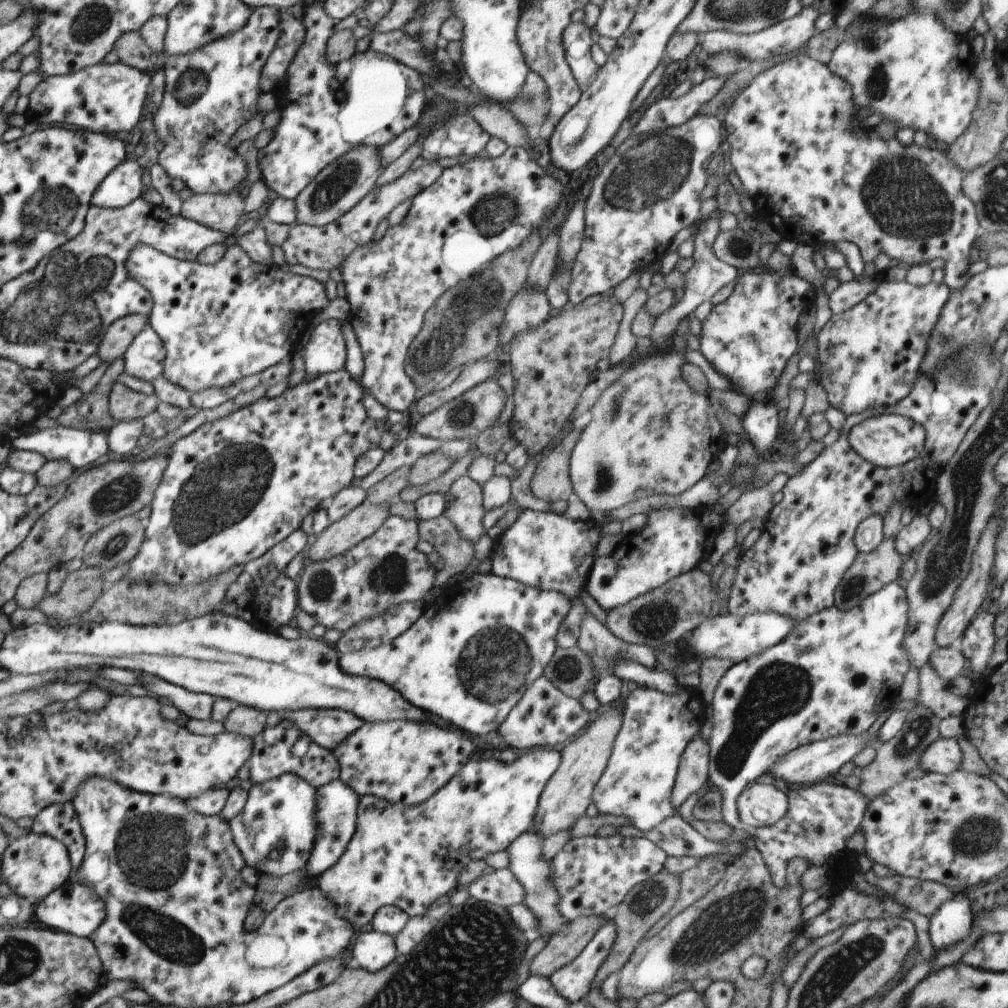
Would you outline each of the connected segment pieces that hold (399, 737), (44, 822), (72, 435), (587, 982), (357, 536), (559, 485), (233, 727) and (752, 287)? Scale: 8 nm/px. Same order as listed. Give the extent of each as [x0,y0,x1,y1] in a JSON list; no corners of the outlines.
[[333,721,480,807],[30,802,86,880],[9,426,110,470],[549,920,617,1002],[310,499,389,561],[531,429,582,503],[222,705,267,738],[698,269,817,456]]

